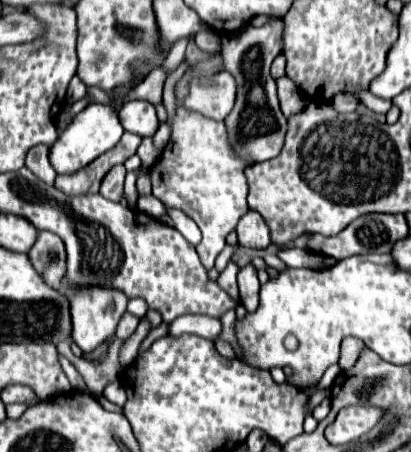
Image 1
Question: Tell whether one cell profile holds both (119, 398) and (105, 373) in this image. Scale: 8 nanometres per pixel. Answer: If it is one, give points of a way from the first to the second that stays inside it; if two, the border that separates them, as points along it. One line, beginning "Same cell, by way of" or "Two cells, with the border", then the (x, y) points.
Two cells, with the border (101, 395), (103, 393), (103, 390), (106, 388), (106, 385), (108, 385), (108, 383), (113, 383), (114, 381), (119, 380)

